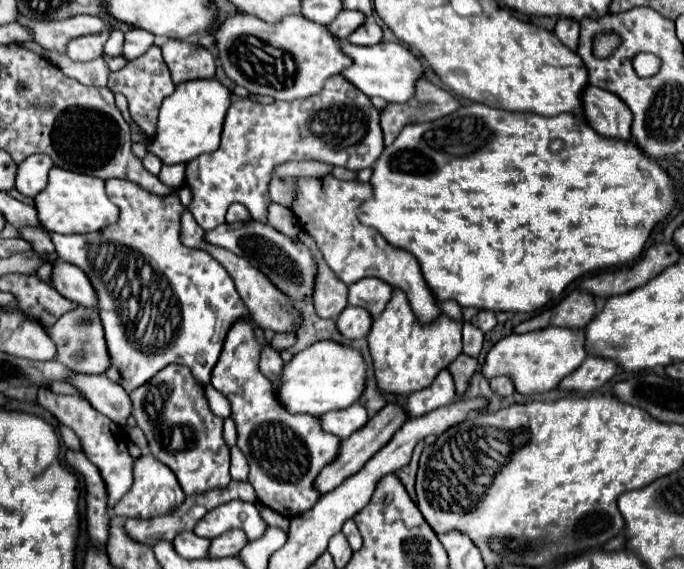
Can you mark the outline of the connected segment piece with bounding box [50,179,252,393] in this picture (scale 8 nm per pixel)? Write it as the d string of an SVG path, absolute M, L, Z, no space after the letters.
M110 179L106 183L108 199L120 209L120 217L114 225L108 225L88 235L58 235L50 233L60 261L80 267L92 281L98 297L98 311L106 333L112 365L106 377L122 385L128 393L152 379L158 369L170 363L186 365L200 385L210 383L212 367L216 365L226 333L236 321L252 321L248 307L242 303L234 289L232 277L226 269L202 249L188 249L180 243L180 215L184 207L178 195L158 197L136 183L124 179Z

